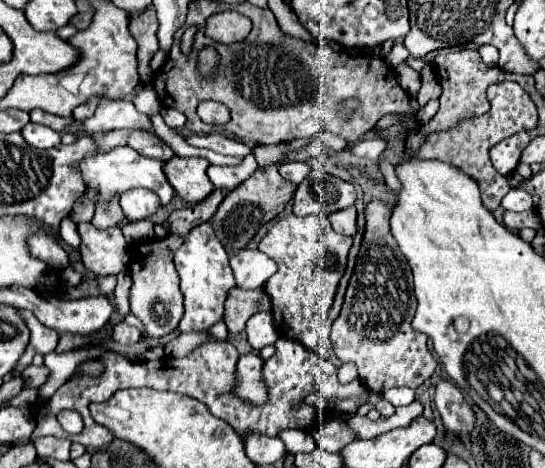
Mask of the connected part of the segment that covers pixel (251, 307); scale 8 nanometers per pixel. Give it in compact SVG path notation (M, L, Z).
M264 288L230 290L230 294L226 298L226 308L224 308L224 322L228 326L228 332L230 334L244 332L246 320L250 316L254 316L256 312L262 312L262 310L270 310L270 308L272 308L272 300Z

